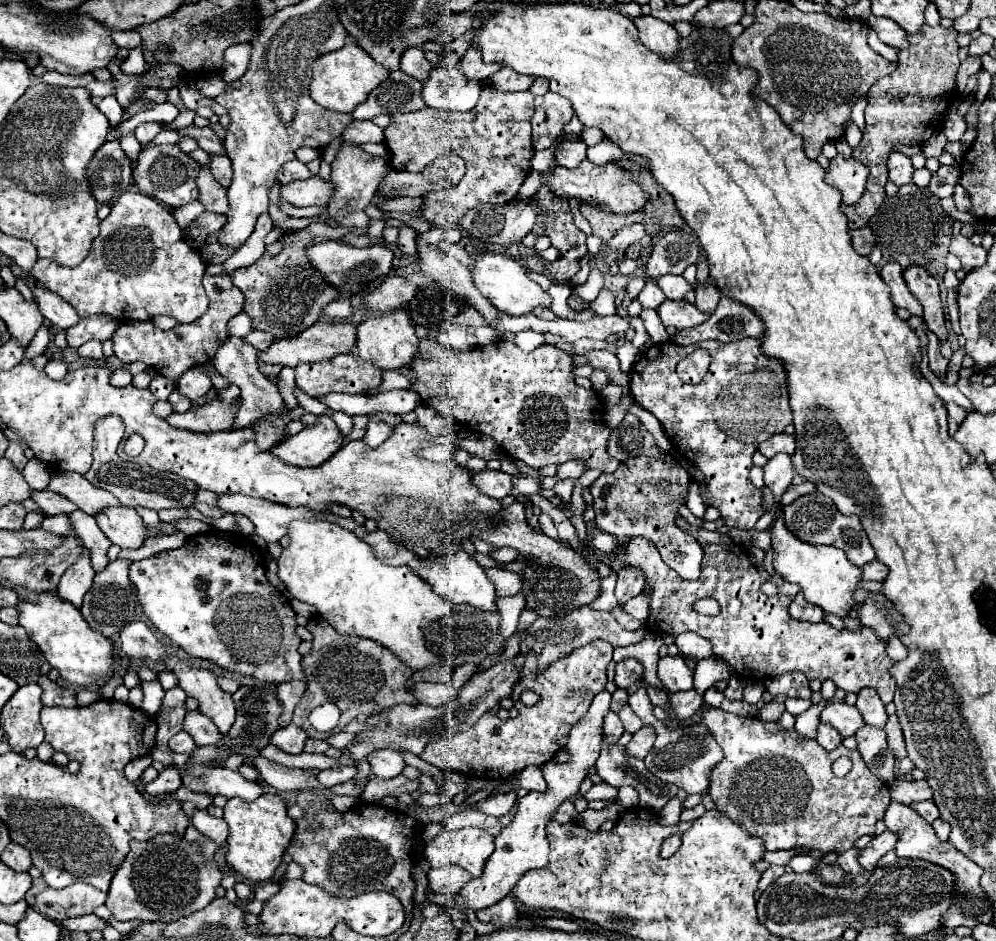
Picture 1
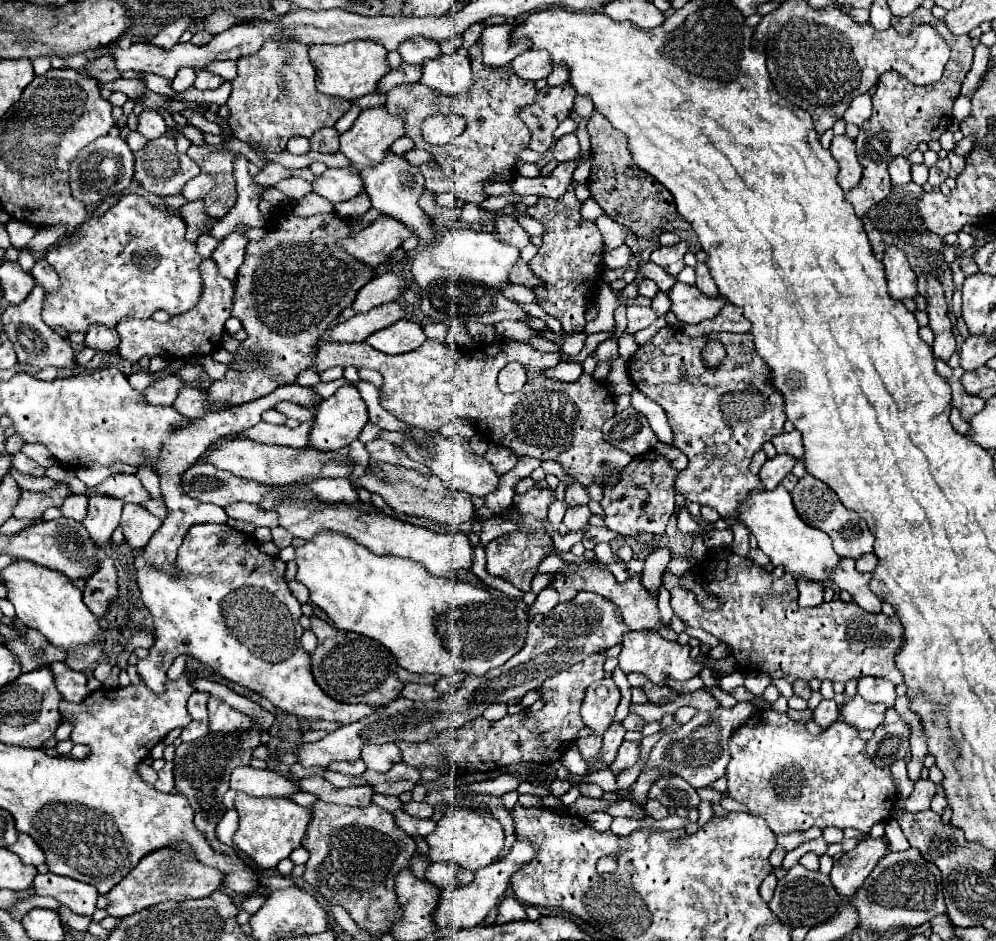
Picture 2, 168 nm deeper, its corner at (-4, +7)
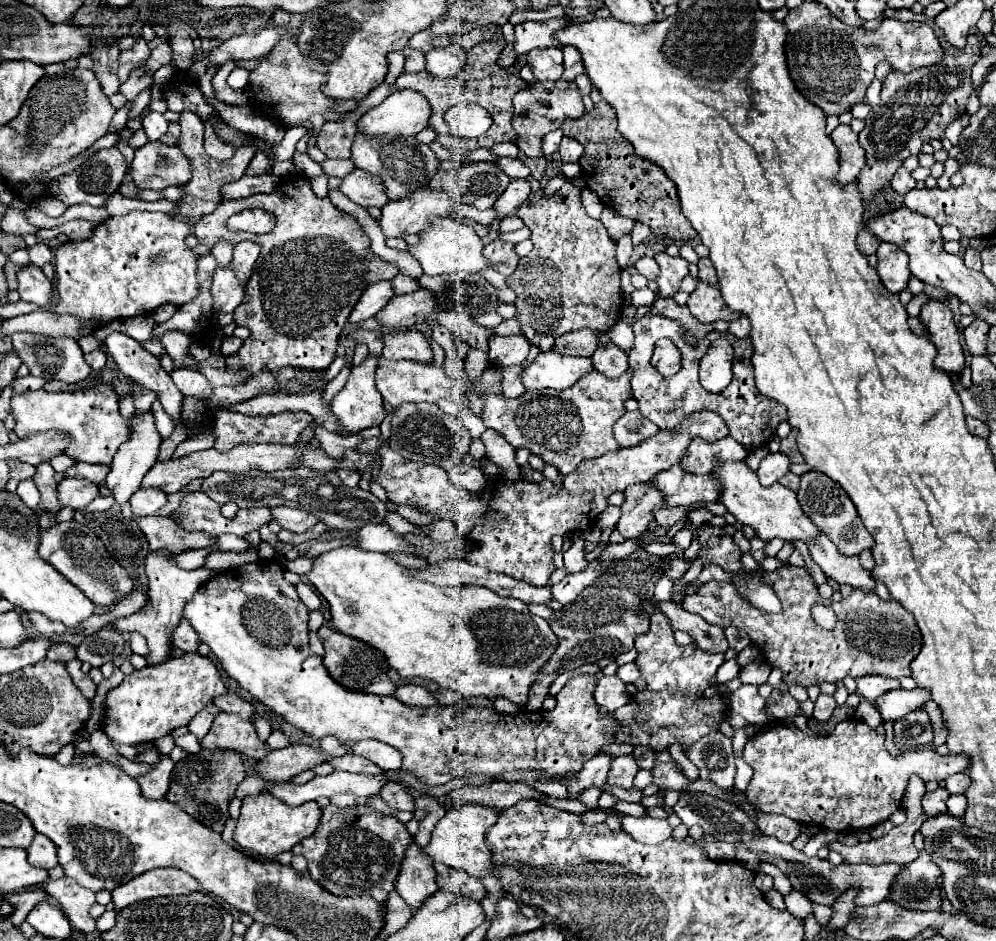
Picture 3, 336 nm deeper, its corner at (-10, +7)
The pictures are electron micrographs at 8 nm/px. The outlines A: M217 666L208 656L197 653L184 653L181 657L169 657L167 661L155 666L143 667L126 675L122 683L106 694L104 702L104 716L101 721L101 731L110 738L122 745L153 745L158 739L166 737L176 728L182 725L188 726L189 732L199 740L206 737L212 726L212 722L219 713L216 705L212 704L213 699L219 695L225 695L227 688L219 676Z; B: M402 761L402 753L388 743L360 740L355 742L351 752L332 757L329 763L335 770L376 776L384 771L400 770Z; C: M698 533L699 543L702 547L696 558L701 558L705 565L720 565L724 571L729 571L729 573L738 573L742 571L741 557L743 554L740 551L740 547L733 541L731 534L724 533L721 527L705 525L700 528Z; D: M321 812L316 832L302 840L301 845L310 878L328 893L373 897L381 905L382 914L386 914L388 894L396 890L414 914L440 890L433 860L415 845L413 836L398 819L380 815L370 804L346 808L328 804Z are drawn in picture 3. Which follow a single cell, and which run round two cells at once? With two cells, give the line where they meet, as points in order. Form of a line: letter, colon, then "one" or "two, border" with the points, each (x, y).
A: two, border (211, 704), (202, 708), (189, 721), (188, 725)
B: two, border (350, 752), (371, 760), (382, 772)
C: one
D: two, border (413, 842), (407, 847), (401, 860), (399, 872), (394, 881), (395, 889)

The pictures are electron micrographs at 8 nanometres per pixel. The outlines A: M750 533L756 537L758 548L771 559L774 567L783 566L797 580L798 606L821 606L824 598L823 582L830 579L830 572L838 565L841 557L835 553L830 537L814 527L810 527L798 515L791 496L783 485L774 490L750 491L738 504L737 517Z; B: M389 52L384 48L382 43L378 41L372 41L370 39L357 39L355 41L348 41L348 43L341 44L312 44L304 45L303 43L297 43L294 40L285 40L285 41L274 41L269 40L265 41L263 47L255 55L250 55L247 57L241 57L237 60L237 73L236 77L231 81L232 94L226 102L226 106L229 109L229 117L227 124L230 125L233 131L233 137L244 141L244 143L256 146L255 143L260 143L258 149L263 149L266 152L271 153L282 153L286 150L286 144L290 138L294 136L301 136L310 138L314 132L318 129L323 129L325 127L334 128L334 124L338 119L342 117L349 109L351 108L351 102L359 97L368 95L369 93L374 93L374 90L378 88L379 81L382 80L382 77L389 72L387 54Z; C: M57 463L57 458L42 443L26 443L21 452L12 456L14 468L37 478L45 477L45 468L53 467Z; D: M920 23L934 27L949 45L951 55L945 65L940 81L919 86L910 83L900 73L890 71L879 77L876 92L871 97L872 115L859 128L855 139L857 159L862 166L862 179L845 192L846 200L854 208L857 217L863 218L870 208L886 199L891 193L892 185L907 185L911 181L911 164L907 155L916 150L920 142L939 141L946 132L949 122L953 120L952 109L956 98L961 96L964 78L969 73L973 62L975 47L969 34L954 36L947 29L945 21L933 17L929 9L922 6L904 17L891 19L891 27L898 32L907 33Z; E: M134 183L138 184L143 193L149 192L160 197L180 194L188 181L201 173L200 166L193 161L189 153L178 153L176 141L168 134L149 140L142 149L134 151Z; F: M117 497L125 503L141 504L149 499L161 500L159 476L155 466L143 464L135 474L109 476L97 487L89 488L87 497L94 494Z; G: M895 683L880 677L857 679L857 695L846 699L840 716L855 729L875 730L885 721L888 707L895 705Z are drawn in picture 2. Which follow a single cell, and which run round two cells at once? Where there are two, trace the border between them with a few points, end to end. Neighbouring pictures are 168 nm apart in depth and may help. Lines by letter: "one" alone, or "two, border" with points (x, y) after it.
A: two, border (796, 579), (798, 577), (810, 578), (822, 583)
B: two, border (309, 46), (307, 52), (309, 61), (315, 71), (315, 87), (326, 94), (351, 101)
C: two, border (20, 452), (23, 452), (44, 468)
D: two, border (906, 156), (898, 155), (887, 165), (887, 171), (892, 184)
E: one
F: two, border (135, 474), (143, 486), (151, 498)
G: two, border (857, 694), (870, 702), (882, 701), (888, 706)

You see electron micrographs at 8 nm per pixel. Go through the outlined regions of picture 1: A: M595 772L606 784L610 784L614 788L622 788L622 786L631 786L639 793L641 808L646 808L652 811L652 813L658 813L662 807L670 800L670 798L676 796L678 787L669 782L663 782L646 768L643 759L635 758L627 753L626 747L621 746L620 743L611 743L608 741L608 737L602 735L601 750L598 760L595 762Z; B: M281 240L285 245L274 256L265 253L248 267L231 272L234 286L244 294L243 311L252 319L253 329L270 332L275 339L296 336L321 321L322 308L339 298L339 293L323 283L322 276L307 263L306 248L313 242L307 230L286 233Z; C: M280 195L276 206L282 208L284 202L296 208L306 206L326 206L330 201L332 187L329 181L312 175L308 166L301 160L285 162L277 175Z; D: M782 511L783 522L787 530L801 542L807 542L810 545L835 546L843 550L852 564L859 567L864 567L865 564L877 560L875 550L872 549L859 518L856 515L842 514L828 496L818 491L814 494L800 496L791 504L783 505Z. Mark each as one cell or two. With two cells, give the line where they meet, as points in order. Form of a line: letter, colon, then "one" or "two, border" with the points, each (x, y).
A: one
B: one
C: two, border (312, 177), (296, 181), (280, 185)
D: one

